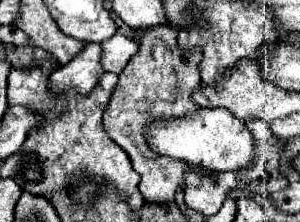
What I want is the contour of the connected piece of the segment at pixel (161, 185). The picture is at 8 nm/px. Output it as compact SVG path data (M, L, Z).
M156 25L134 31L132 39L138 43L138 53L130 57L128 65L120 73L118 85L104 111L106 133L128 153L134 171L140 175L140 193L152 203L174 201L176 189L184 189L184 171L188 165L150 151L144 141L144 129L154 119L166 119L172 115L180 117L198 107L190 95L200 85L198 61L202 55L198 49L182 51L176 41L178 31L180 29L174 25Z

